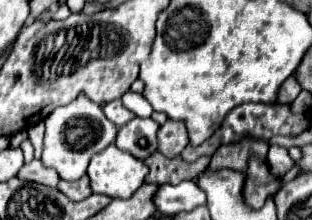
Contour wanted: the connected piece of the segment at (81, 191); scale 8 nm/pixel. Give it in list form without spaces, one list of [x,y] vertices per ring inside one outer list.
[[[83,176],[83,178],[79,178],[79,180],[73,180],[73,182],[61,180],[61,182],[57,184],[57,188],[59,188],[65,196],[69,196],[69,200],[83,200],[83,198],[87,198],[87,196],[91,194],[91,190],[89,190],[89,178],[87,178],[87,176]]]

